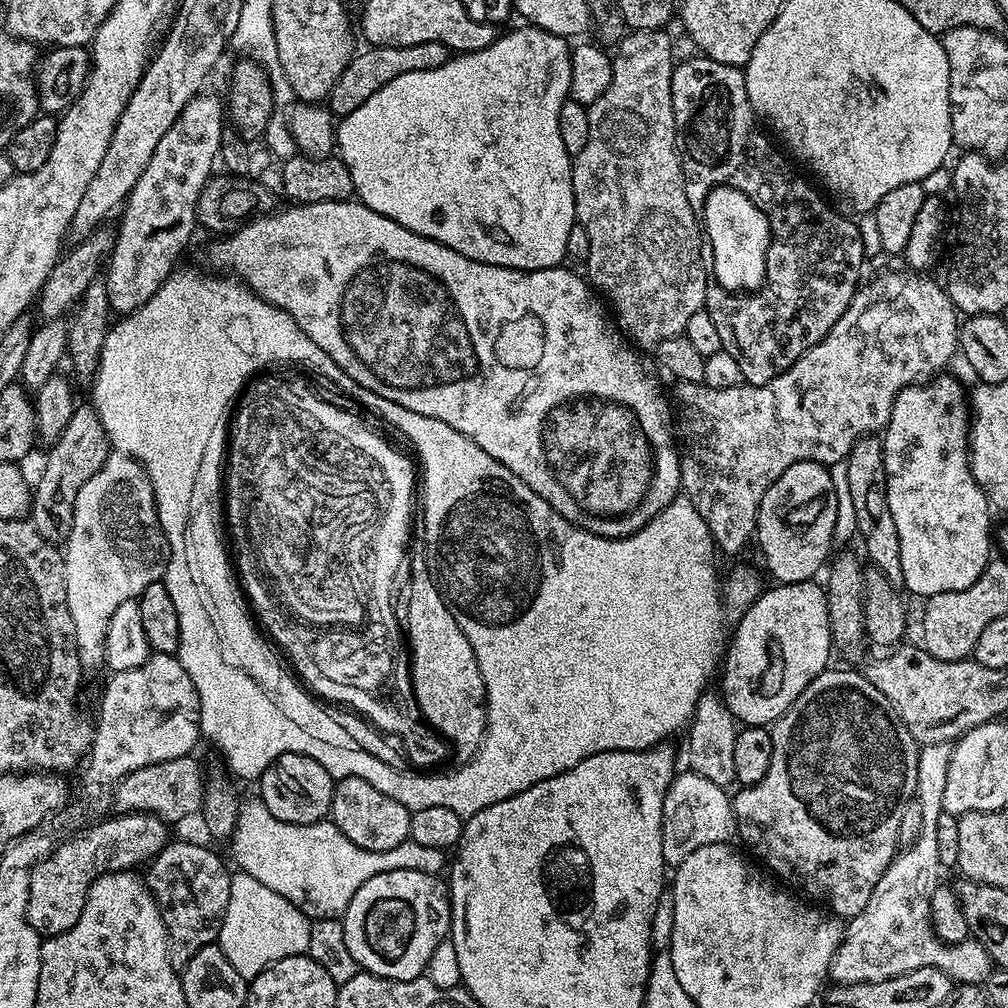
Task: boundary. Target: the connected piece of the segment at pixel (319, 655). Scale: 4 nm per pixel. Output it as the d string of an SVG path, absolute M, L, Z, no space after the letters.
M267 376L253 379L240 393L230 416L232 425L227 425L226 428L226 471L222 481L222 504L226 509L226 528L230 533L231 551L248 556L238 564L238 579L244 594L248 597L250 607L258 617L263 631L275 641L285 657L288 655L292 659L291 667L317 697L325 701L337 700L340 704L349 704L354 711L361 712L370 723L377 724L382 731L401 736L404 739L404 752L412 759L413 769L435 769L440 766L435 764L449 759L450 744L425 723L425 718L420 712L415 690L412 689L410 652L406 647L406 636L402 631L401 621L396 621L396 612L392 609L392 587L396 584L400 563L404 560L404 564L406 560L404 547L408 544L408 523L412 520L412 464L398 449L391 448L378 433L371 432L354 413L315 396L302 381Z

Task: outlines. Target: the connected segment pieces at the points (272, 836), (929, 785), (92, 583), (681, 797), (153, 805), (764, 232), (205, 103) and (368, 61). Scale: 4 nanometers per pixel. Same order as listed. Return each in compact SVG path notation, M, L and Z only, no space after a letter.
M259 798L243 801L240 817L230 837L235 867L248 872L263 886L268 886L282 898L293 903L298 910L313 921L343 917L350 898L370 878L390 870L418 870L422 874L440 876L445 871L445 849L418 846L411 838L404 840L394 850L362 850L338 830L331 819L316 824L291 824L282 822L266 810Z
M951 743L926 744L920 748L914 799L922 804L922 828L912 842L897 851L886 874L878 878L878 886L874 886L866 910L847 921L830 969L831 979L837 985L881 985L886 978L919 968L942 970L956 984L983 985L994 971L990 954L975 938L947 944L936 937L936 931L932 929L930 894L934 894L942 880L938 858L938 818L945 813L942 793L946 791L946 770L950 770L951 757Z
M115 450L109 451L102 470L98 470L98 474L94 474L94 478L90 478L90 482L86 482L86 486L82 486L82 490L78 490L78 502L74 502L74 522L68 539L63 545L62 555L64 557L64 577L66 578L66 602L70 606L70 618L74 618L74 638L76 639L76 649L78 650L81 669L88 670L88 668L101 667L104 664L106 626L110 626L110 617L113 616L114 610L118 610L118 606L122 606L122 602L130 602L139 598L142 590L146 590L146 586L163 580L164 568L168 566L170 555L167 535L163 526L158 522L152 484L145 476L142 465L133 456L124 456L121 452Z
M684 770L673 778L662 806L662 858L665 865L675 866L702 846L727 844L736 832L732 796L698 773Z
M189 754L182 758L170 758L166 762L154 762L150 766L142 766L142 770L134 770L126 774L112 789L110 803L117 813L145 812L157 816L169 826L175 826L179 820L187 816L195 817L204 801L205 769Z
M728 185L712 188L702 209L702 226L712 250L710 268L715 283L729 293L751 293L760 289L766 281L765 258L772 232L768 216L755 201Z
M201 94L195 96L178 114L174 126L166 130L162 142L158 142L154 149L154 155L150 162L146 162L146 170L142 170L142 178L134 182L134 190L128 192L128 199L122 205L120 216L120 228L115 229L116 245L113 246L112 254L106 264L106 283L108 285L108 306L113 313L127 314L136 308L141 308L173 272L177 271L180 255L192 236L192 231L197 231L196 207L198 206L198 194L202 194L202 186L213 175L212 167L218 164L221 152L221 141L225 135L226 108L216 96Z
M422 42L418 46L386 46L385 48L368 46L365 49L365 52L357 51L352 56L348 65L342 70L341 76L334 82L332 92L327 96L326 104L333 117L342 118L358 110L358 106L362 106L362 102L370 98L370 94L378 94L378 90L382 90L386 82L398 78L398 74L437 68L450 58L450 49L442 42Z

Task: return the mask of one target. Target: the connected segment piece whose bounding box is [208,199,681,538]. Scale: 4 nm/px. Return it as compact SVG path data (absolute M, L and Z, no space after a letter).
M355 199L288 206L285 212L280 211L255 217L241 224L235 232L213 239L216 241L208 248L208 260L216 267L213 269L217 273L231 274L239 283L251 288L258 298L290 314L290 318L298 322L302 334L306 334L310 342L322 346L322 350L326 350L326 354L330 354L336 365L354 378L358 386L382 398L390 398L390 402L398 402L398 406L406 406L406 410L414 410L414 414L426 414L426 418L438 418L438 422L454 426L458 434L466 434L466 438L482 446L490 458L502 462L502 466L522 478L538 498L546 498L562 518L587 532L606 538L629 536L649 524L676 499L681 491L680 453L674 439L674 412L669 397L660 393L659 378L642 357L636 356L637 349L630 346L623 331L615 323L608 324L609 313L605 305L596 304L597 297L583 275L575 276L564 266L519 272L517 268L483 264L430 238L414 234L406 230L406 226L398 226L398 222L370 210Z

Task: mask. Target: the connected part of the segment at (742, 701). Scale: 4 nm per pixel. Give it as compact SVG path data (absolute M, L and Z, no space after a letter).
M815 579L803 580L802 582L794 582L793 584L776 584L772 589L761 591L760 595L743 609L740 621L736 624L736 633L731 633L730 639L726 644L726 651L722 656L722 670L724 673L720 676L720 685L718 691L724 698L724 705L730 710L730 714L735 716L737 721L744 726L771 726L783 714L783 712L792 705L794 698L798 698L798 694L802 694L802 690L806 690L806 686L810 686L810 682L814 678L818 678L820 672L825 671L829 667L828 655L834 652L832 642L832 631L830 630L830 622L828 621L828 598L823 587L816 585Z

